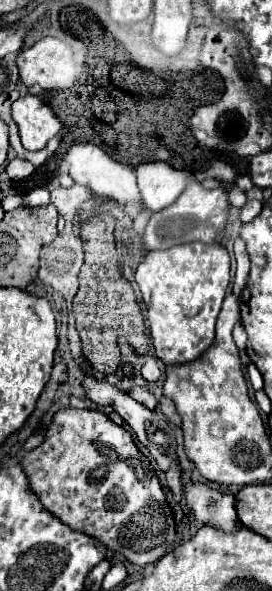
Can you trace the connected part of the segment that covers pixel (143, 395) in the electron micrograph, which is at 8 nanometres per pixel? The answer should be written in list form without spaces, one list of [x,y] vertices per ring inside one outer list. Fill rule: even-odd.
[[[143,387],[131,389],[131,397],[133,397],[135,401],[143,403],[147,409],[155,409],[155,407],[157,407],[157,401],[155,401],[155,397],[151,395],[151,391],[147,391],[147,389],[143,389]]]

